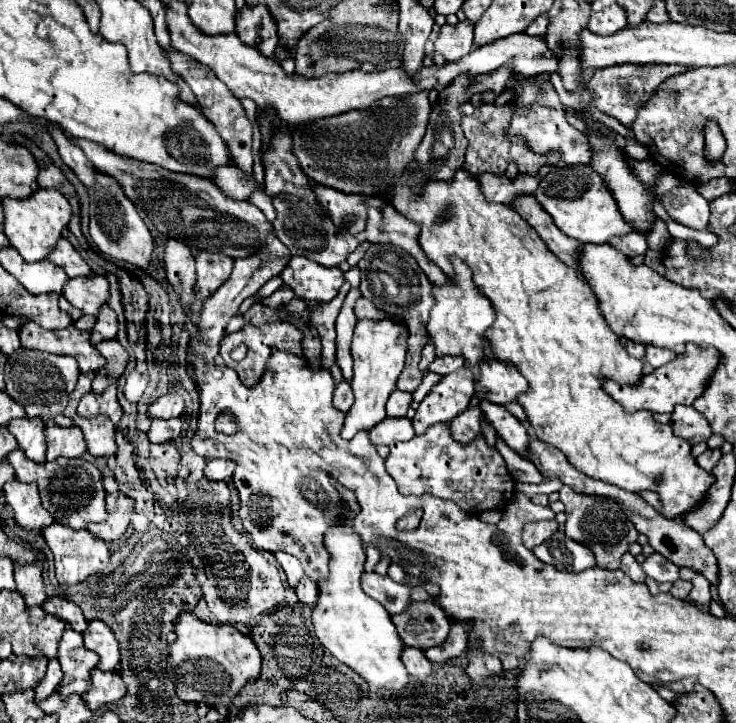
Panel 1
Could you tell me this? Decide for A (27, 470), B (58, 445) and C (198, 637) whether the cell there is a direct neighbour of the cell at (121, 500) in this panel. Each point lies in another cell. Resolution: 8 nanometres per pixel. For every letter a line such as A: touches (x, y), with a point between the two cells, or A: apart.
A: touches (105, 510)
B: apart
C: apart

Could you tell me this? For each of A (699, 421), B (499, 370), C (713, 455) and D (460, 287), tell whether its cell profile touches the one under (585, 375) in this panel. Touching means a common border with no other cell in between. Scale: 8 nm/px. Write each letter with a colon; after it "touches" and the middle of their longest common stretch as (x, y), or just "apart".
A: touches (679, 436)
B: touches (519, 372)
C: touches (701, 466)
D: touches (476, 287)

